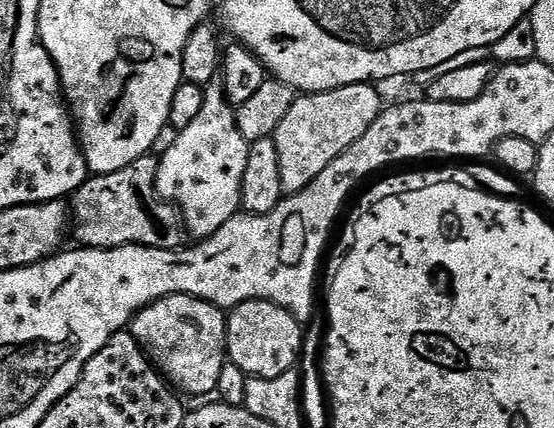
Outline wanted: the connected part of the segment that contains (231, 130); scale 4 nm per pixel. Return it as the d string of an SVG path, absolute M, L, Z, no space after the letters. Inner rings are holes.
M213 81L204 88L204 104L202 113L186 125L175 136L177 139L159 156L160 164L156 174L156 191L166 203L175 205L180 210L187 230L196 234L197 240L209 239L226 221L230 221L241 210L240 194L242 193L242 177L246 173L246 161L250 144L236 124L236 113L224 95L224 84Z

